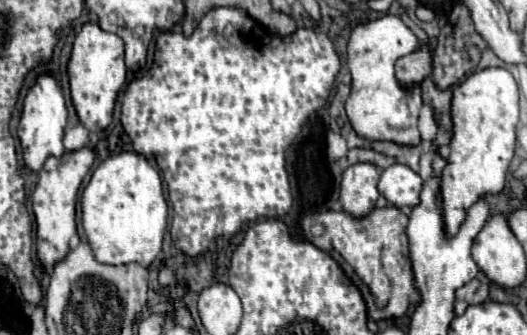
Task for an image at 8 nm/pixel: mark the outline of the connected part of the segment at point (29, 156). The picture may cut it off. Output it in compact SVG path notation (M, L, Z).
M42 73L40 77L36 77L36 81L32 83L32 87L28 89L28 93L24 97L24 109L22 109L20 127L18 127L18 137L20 137L22 151L24 151L24 161L32 171L40 171L48 155L62 155L64 153L62 137L64 137L66 117L68 117L66 99L64 99L64 93L62 93L56 77L52 73Z

